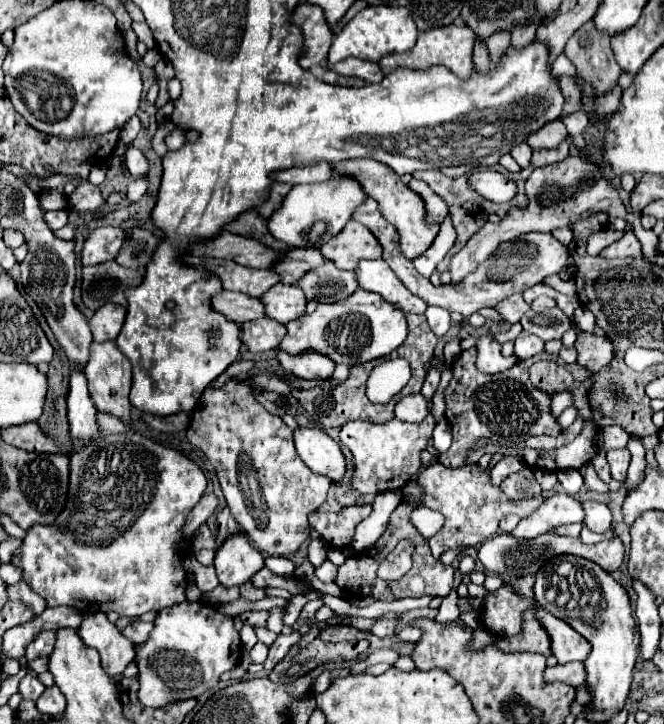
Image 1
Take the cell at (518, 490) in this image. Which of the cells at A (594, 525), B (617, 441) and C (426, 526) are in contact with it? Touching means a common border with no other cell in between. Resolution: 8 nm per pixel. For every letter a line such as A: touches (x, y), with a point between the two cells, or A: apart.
A: apart
B: apart
C: apart

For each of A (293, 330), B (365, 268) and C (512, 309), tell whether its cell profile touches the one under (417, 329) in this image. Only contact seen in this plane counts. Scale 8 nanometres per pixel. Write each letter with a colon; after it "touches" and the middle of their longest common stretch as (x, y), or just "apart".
A: touches (408, 330)
B: touches (414, 313)
C: apart

